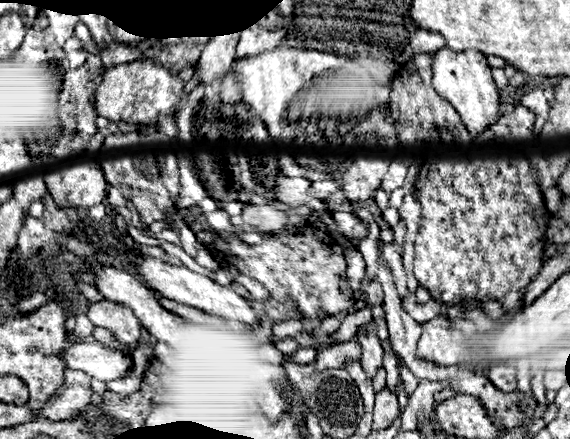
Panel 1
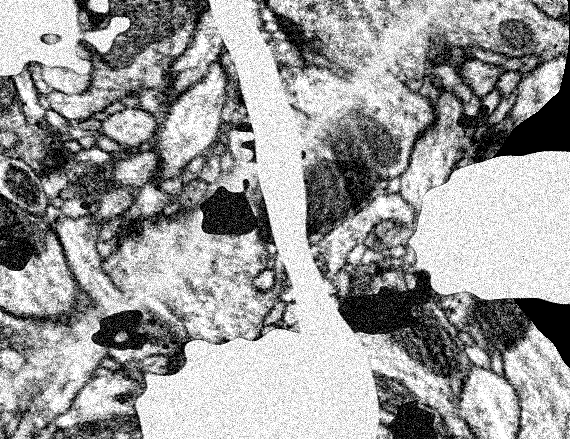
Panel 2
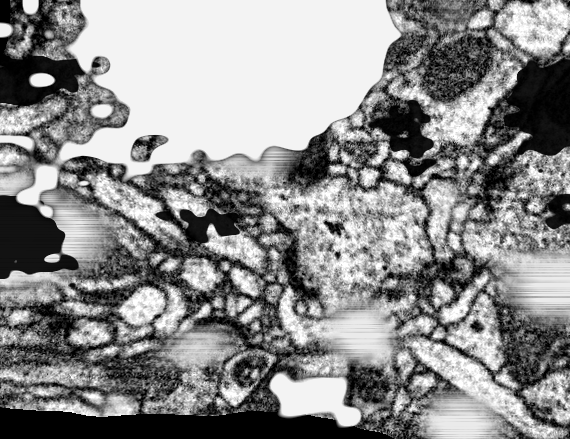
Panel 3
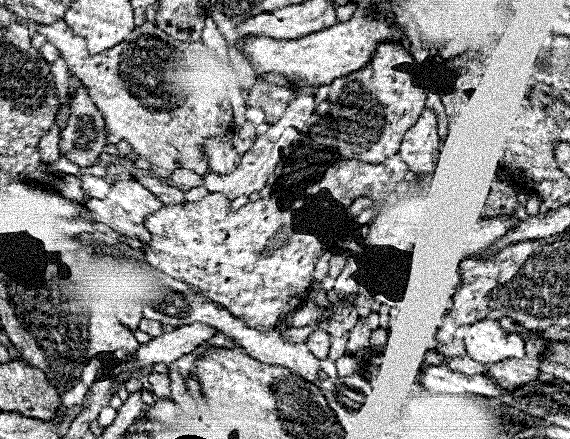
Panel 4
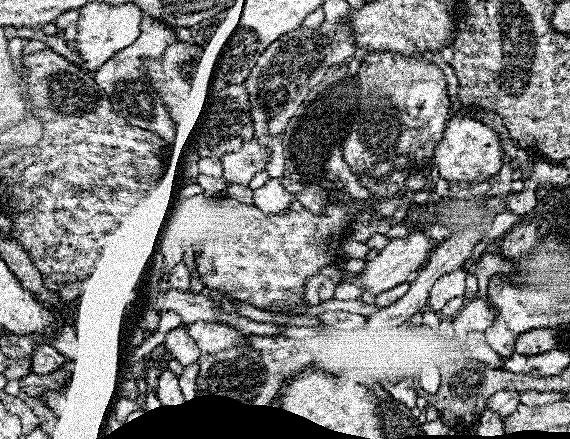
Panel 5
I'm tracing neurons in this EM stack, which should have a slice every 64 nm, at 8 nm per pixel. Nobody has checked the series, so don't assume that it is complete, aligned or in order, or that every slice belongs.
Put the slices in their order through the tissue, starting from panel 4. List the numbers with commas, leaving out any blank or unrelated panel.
4, 2, 3, 5, 1

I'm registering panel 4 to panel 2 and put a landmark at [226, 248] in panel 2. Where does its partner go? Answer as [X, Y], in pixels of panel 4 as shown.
[261, 238]

